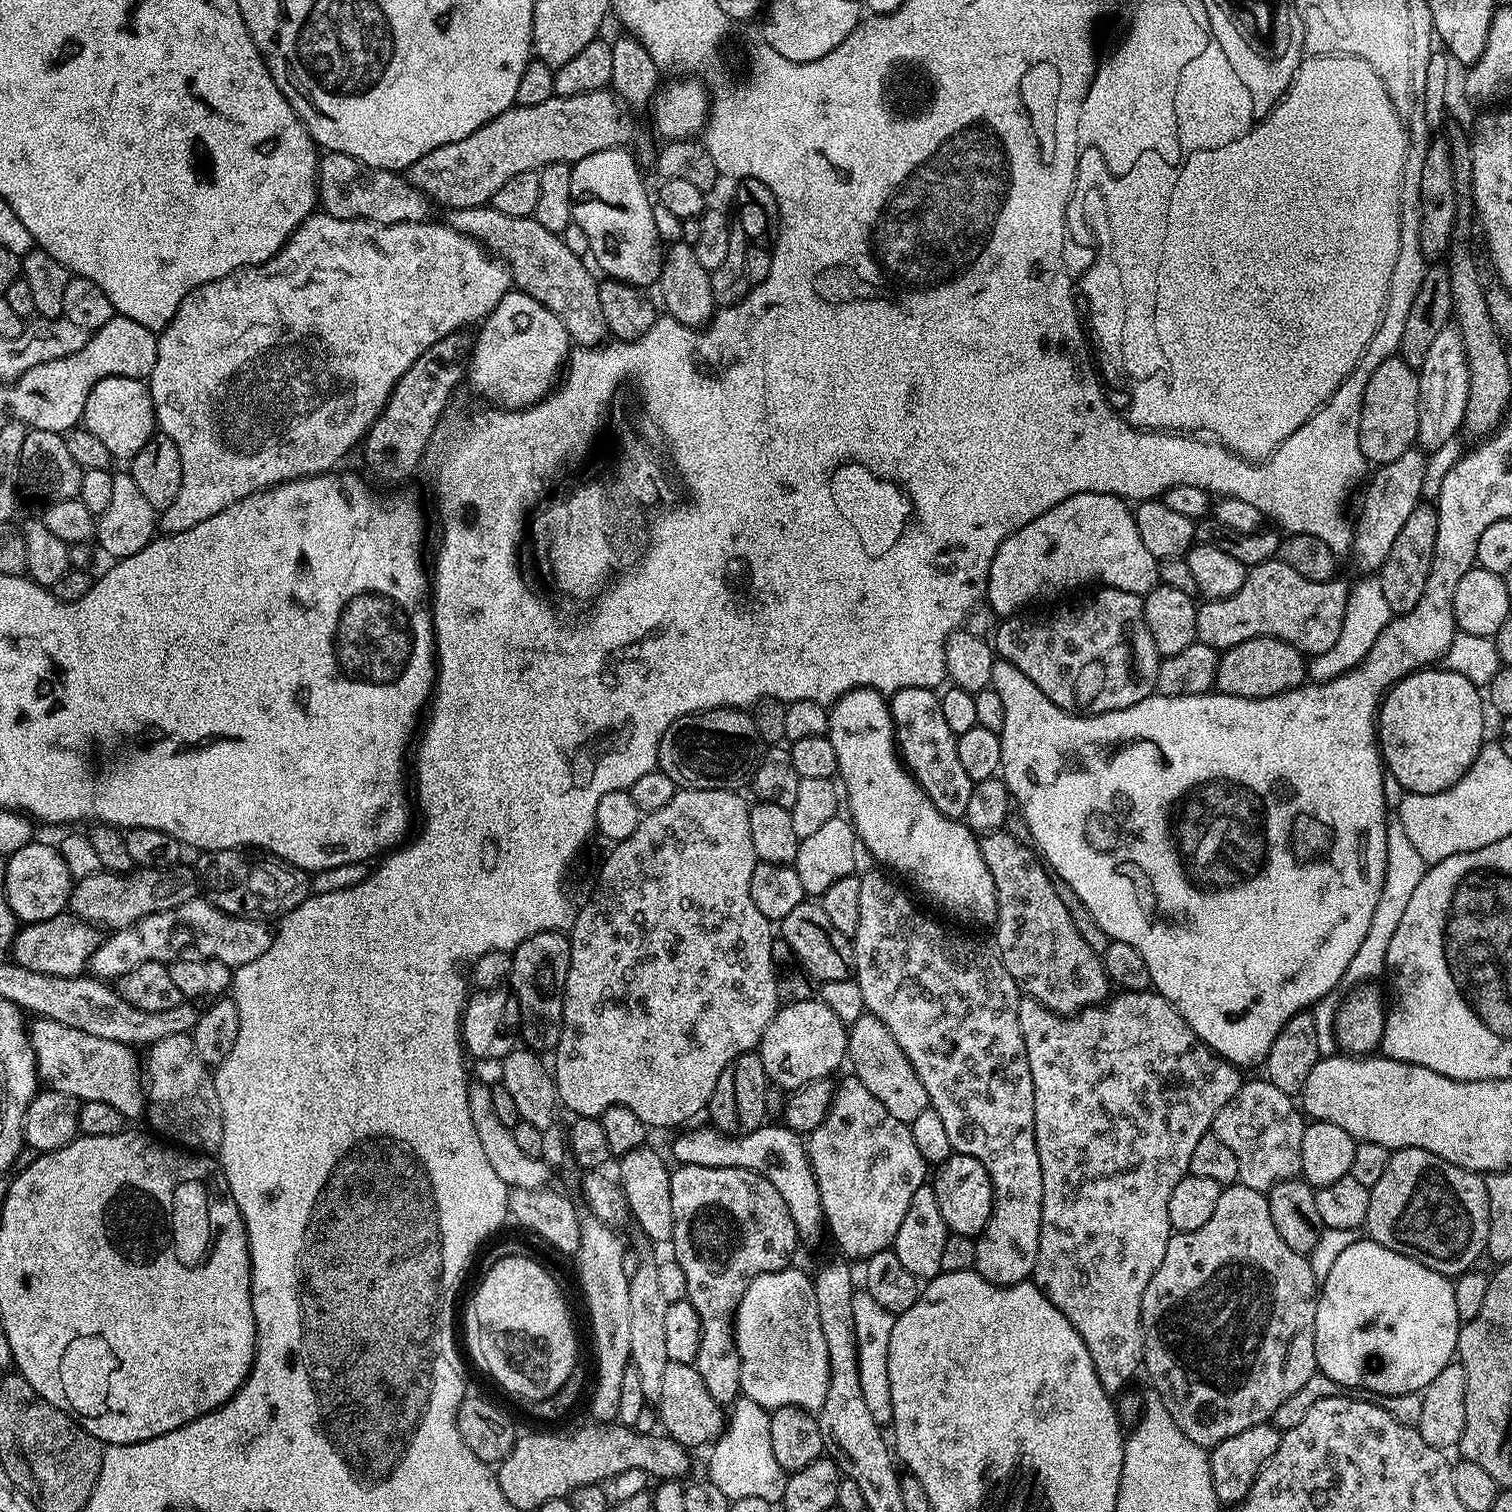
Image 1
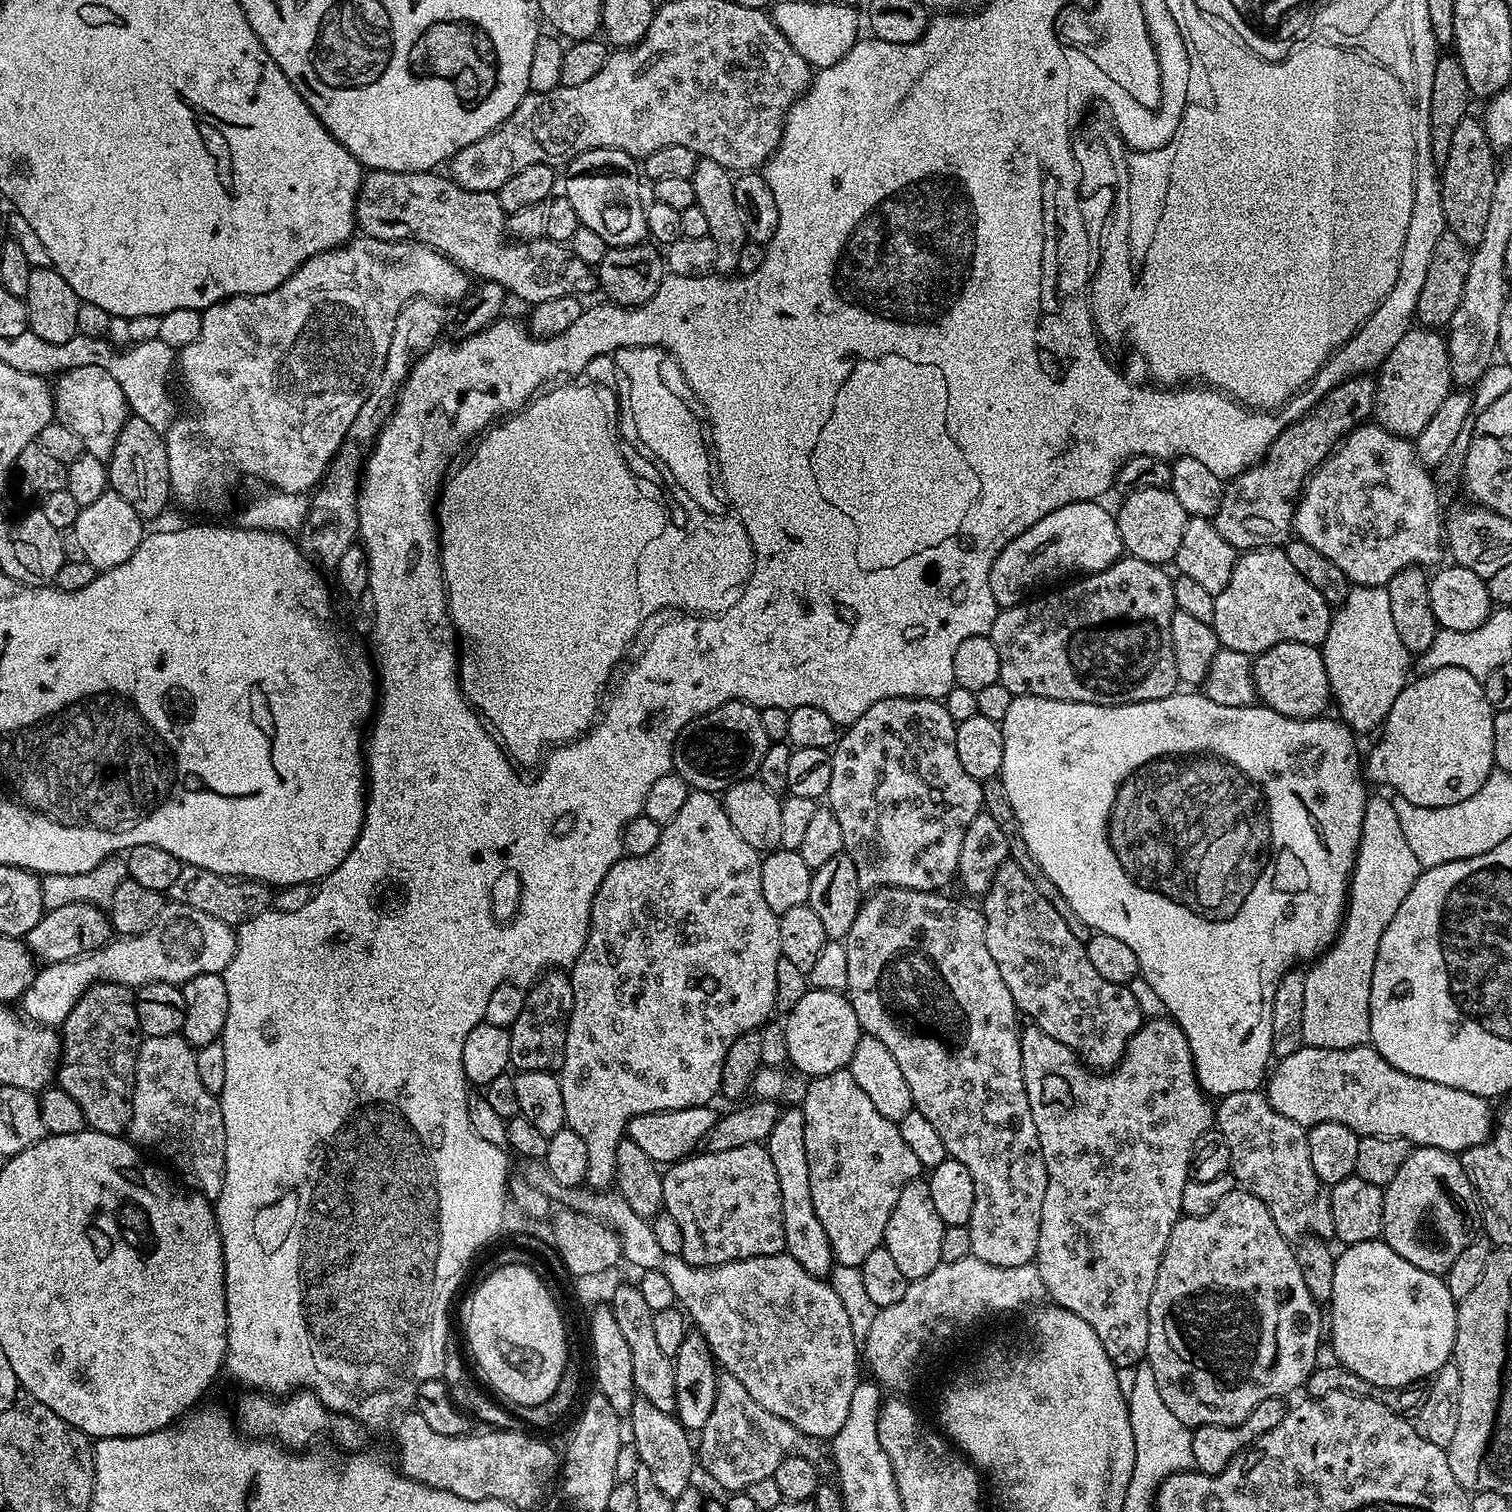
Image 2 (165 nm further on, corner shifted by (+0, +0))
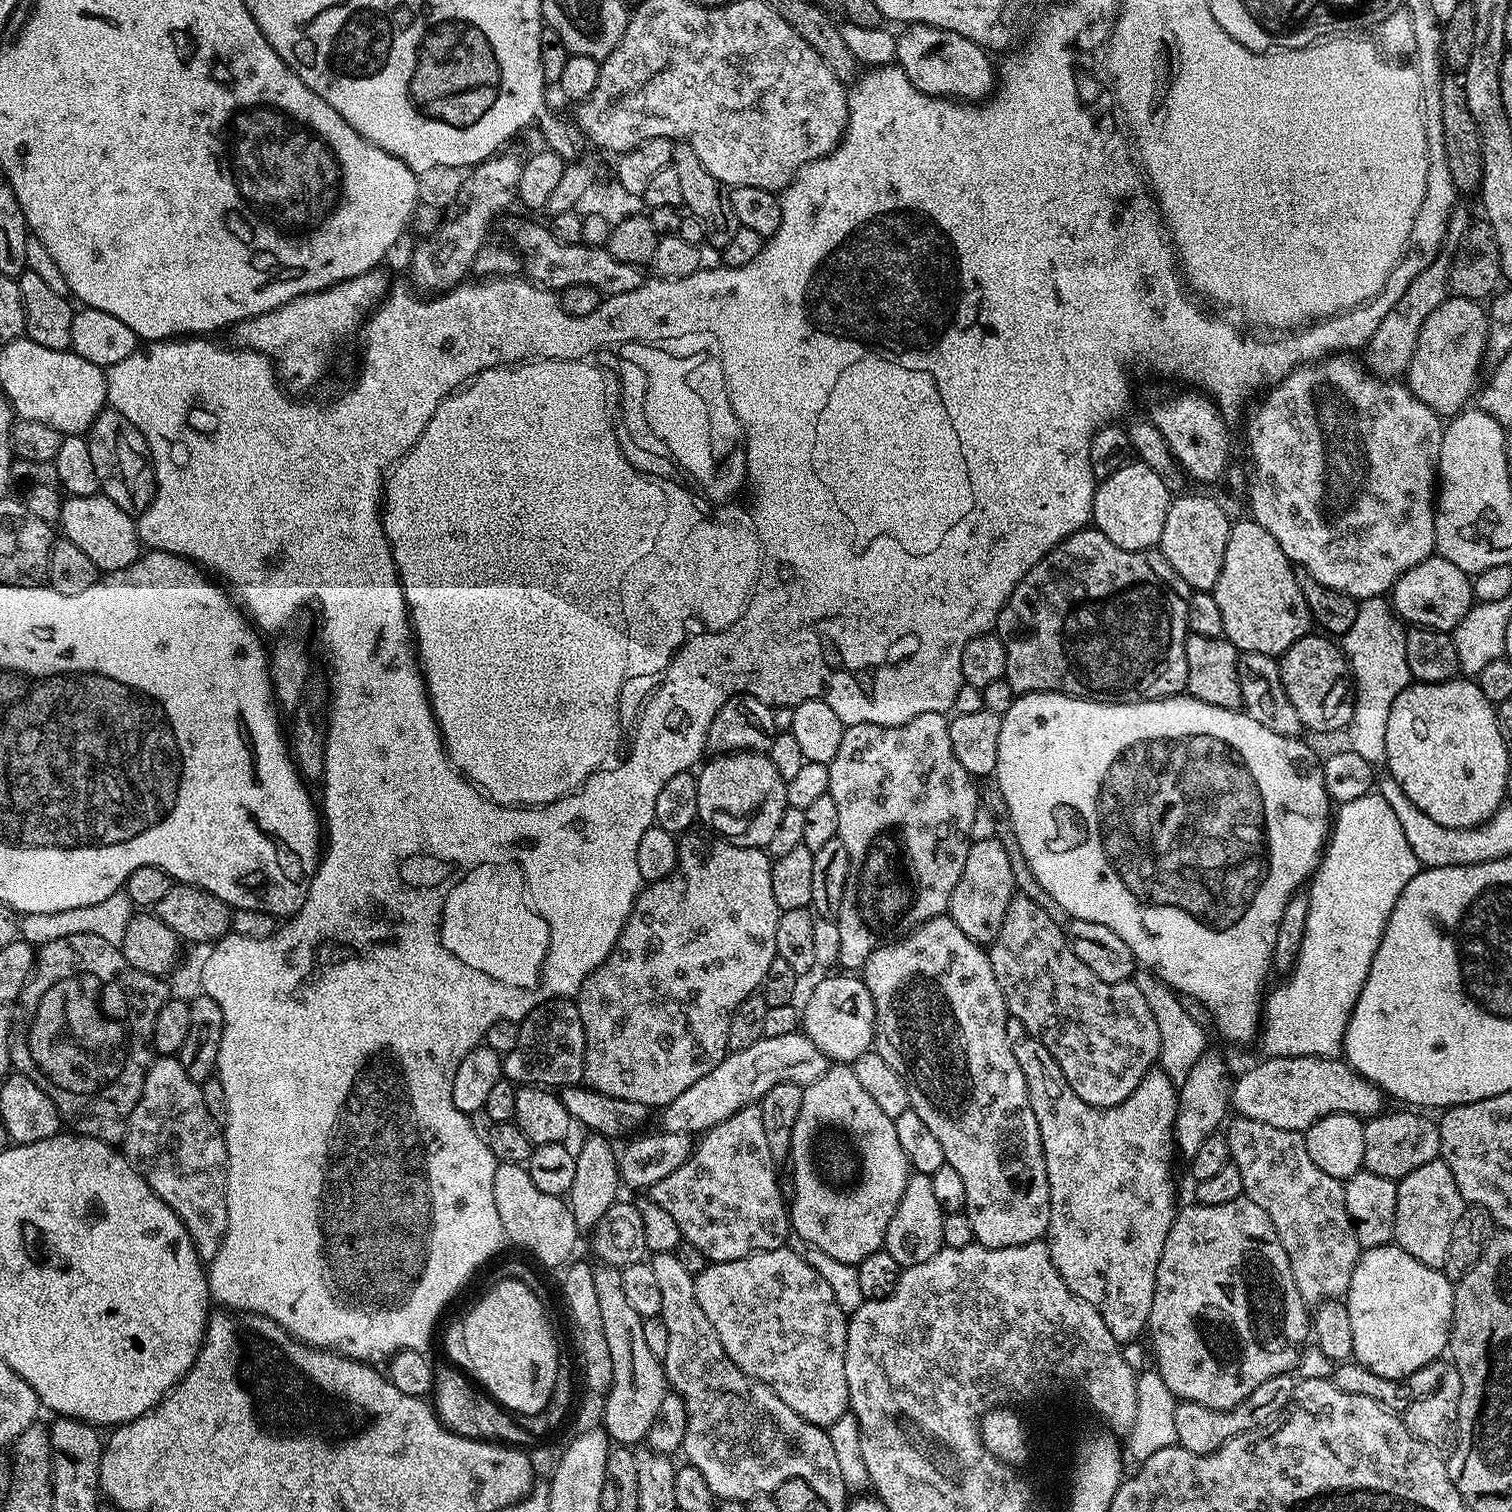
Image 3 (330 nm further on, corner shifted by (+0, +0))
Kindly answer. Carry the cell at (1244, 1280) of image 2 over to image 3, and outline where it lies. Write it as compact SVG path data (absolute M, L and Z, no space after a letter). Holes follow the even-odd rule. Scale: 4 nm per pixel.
M1241 1198L1234 1202L1222 1202L1222 1206L1206 1206L1195 1202L1189 1208L1181 1207L1177 1211L1174 1222L1170 1226L1170 1234L1166 1234L1166 1246L1162 1246L1162 1258L1158 1262L1158 1274L1154 1286L1154 1306L1150 1306L1150 1318L1146 1329L1152 1335L1152 1348L1156 1351L1155 1371L1160 1373L1162 1382L1174 1394L1177 1401L1193 1400L1211 1408L1233 1408L1242 1402L1266 1378L1274 1378L1283 1372L1292 1372L1300 1360L1300 1351L1304 1343L1310 1340L1310 1312L1304 1303L1302 1294L1298 1294L1298 1286L1294 1282L1294 1274L1290 1270L1290 1258L1286 1258L1286 1250L1274 1230L1274 1222L1254 1201Z

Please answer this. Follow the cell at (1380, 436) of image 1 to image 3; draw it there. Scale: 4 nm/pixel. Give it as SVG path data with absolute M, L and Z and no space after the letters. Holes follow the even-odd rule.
M1449 295L1448 299L1430 314L1422 334L1418 334L1418 346L1414 358L1410 358L1406 383L1408 389L1430 410L1442 418L1459 416L1465 411L1468 399L1477 391L1476 379L1484 364L1484 347L1488 337L1488 313L1479 300L1465 296Z

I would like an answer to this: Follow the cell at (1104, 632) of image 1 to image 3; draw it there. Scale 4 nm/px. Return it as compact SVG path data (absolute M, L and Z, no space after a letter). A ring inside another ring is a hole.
M1085 526L1078 532L1072 532L1064 540L1060 541L1040 559L1036 565L1027 572L1018 582L1018 586L1010 594L1010 598L1006 602L1006 606L1000 611L1000 617L996 620L995 631L998 633L1001 642L1004 643L1006 650L1006 670L1004 671L1004 679L1010 682L1010 686L1017 694L1026 692L1061 692L1063 696L1077 696L1079 700L1097 700L1099 704L1133 704L1139 700L1162 700L1165 696L1179 696L1187 689L1188 671L1186 670L1186 642L1189 638L1188 630L1188 601L1185 593L1189 591L1186 582L1182 582L1182 578L1178 578L1178 573L1174 570L1174 566L1170 566L1170 562L1166 562L1166 558L1159 550L1149 550L1146 552L1135 552L1134 550L1122 550L1122 546L1114 546L1114 542L1110 542L1110 538L1106 538L1106 534L1102 534L1095 526Z

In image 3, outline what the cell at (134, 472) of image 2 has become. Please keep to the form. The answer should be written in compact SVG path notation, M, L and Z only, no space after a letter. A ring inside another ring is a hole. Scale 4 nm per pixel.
M108 406L98 414L88 429L86 439L90 446L90 458L94 461L94 470L98 473L100 492L127 512L139 514L148 509L156 497L156 471L146 438L138 426L134 426L130 418L118 414L116 408Z

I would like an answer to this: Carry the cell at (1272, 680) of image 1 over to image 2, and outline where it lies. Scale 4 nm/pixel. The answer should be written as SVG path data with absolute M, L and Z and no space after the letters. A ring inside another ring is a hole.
M1282 642L1261 652L1252 662L1254 686L1259 703L1273 708L1278 714L1286 714L1295 720L1315 720L1323 717L1330 708L1332 691L1330 678L1326 678L1324 653L1315 644Z

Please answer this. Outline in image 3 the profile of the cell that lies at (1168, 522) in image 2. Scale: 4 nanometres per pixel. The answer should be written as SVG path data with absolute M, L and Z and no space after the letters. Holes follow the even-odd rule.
M1129 462L1097 483L1092 499L1091 523L1102 534L1106 534L1114 546L1122 546L1122 550L1146 552L1159 545L1162 526L1166 526L1166 510L1173 499L1166 482L1150 466Z

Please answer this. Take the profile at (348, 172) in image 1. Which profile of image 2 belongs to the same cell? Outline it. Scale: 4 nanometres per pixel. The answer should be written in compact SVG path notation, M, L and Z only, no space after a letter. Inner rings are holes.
M368 170L363 173L360 189L356 195L356 227L363 235L372 236L375 240L414 240L418 244L428 244L434 250L438 250L446 258L450 258L461 269L468 272L471 277L480 280L493 280L498 282L505 290L509 297L517 296L520 300L525 300L528 306L535 306L542 302L550 302L554 298L566 298L574 296L584 298L587 292L596 292L597 273L594 271L593 265L587 260L578 258L578 254L573 252L567 243L559 240L549 240L541 238L538 240L521 240L513 242L509 233L506 231L506 213L502 210L502 206L498 202L498 198L494 192L475 192L474 190L466 190L462 186L458 186L447 175L439 176L439 171L431 172L387 172L386 170Z

